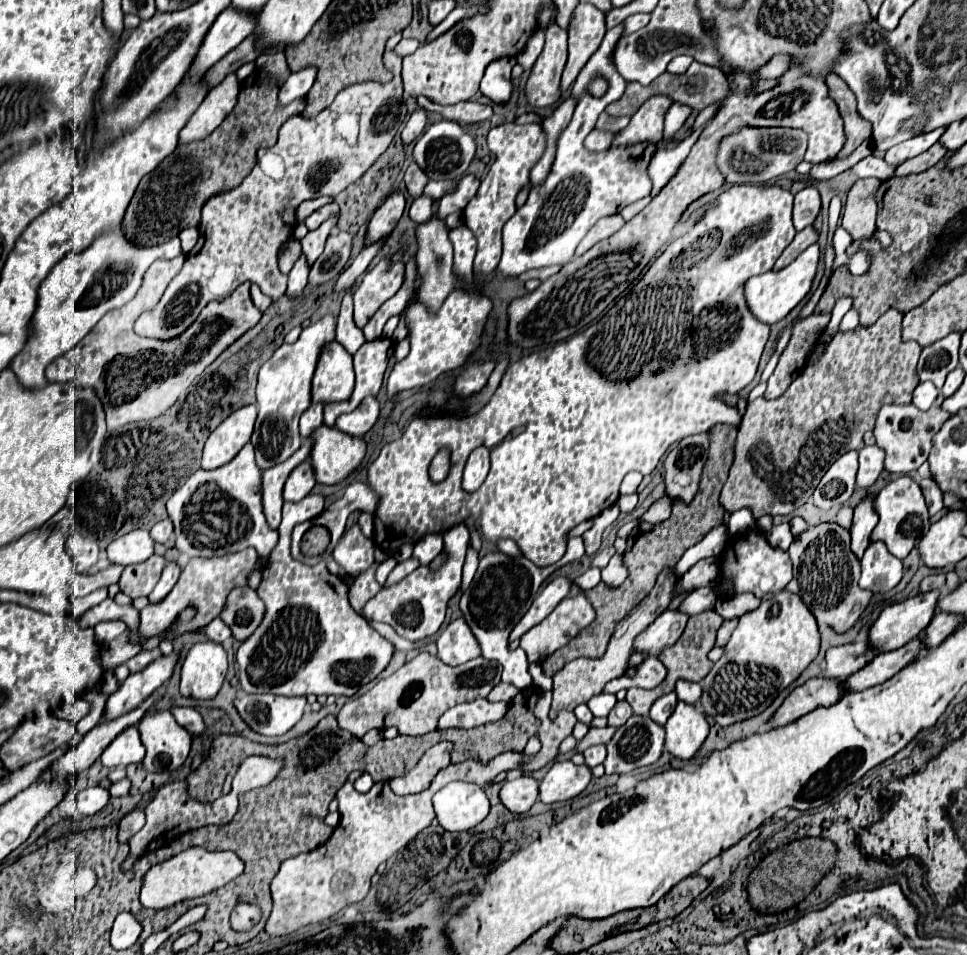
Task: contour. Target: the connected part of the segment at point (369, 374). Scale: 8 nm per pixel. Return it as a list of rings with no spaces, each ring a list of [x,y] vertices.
[[[378,338],[372,342],[366,342],[356,354],[354,354],[354,374],[356,374],[356,388],[346,402],[324,406],[324,424],[334,426],[336,418],[340,414],[352,412],[366,396],[376,396],[384,372],[388,368],[388,360],[392,356],[392,340],[390,338]]]

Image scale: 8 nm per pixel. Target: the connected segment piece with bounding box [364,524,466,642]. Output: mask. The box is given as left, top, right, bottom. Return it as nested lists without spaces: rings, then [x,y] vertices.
[[[456,524],[444,532],[444,554],[446,554],[444,566],[436,570],[432,570],[430,566],[420,566],[412,574],[402,578],[398,584],[382,586],[382,590],[364,606],[364,616],[376,622],[390,624],[398,636],[412,642],[432,636],[444,622],[448,600],[460,590],[464,552],[466,552],[466,526]]]

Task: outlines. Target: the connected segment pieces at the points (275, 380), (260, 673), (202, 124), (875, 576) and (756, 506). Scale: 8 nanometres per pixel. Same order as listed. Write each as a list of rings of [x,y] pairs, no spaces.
[[[326,314],[318,322],[306,326],[294,344],[282,344],[260,368],[256,386],[258,418],[252,434],[252,444],[256,448],[256,464],[262,470],[288,460],[300,448],[302,438],[298,434],[298,418],[310,406],[310,386],[316,362],[322,348],[334,340],[334,330],[336,318],[332,314]]]
[[[294,466],[274,468],[262,476],[264,515],[270,528],[278,528],[279,541],[266,560],[258,588],[258,596],[266,604],[266,616],[258,632],[242,642],[236,654],[240,688],[248,694],[354,696],[390,664],[394,644],[352,610],[346,582],[340,576],[332,576],[324,562],[308,566],[292,558],[292,528],[316,518],[324,510],[324,497],[320,494],[310,493],[300,502],[282,500],[282,488],[292,470]]]
[[[228,74],[218,86],[214,86],[208,92],[208,98],[190,116],[188,124],[180,132],[180,144],[204,140],[206,136],[210,136],[236,106],[238,92],[240,92],[238,76]]]
[[[874,542],[866,548],[862,558],[862,578],[860,588],[870,592],[888,592],[902,578],[902,562],[888,554],[882,542]]]
[[[888,310],[872,326],[856,326],[856,330],[838,332],[824,354],[808,364],[780,398],[756,398],[746,406],[744,420],[738,426],[736,458],[720,494],[720,506],[726,512],[732,514],[740,508],[748,508],[752,510],[752,514],[756,514],[756,520],[766,514],[786,516],[794,512],[810,500],[820,478],[836,462],[836,458],[850,450],[864,448],[862,436],[864,432],[874,430],[876,414],[884,406],[884,402],[912,402],[912,392],[916,388],[916,382],[920,382],[916,380],[916,364],[922,348],[914,342],[902,342],[902,318],[902,312]]]

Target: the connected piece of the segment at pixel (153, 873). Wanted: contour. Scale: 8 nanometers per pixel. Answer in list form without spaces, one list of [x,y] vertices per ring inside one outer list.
[[[194,846],[148,870],[142,892],[140,892],[140,902],[144,908],[162,910],[176,902],[214,892],[226,886],[230,880],[234,880],[240,874],[242,874],[242,860],[234,852],[208,852],[204,848]]]

